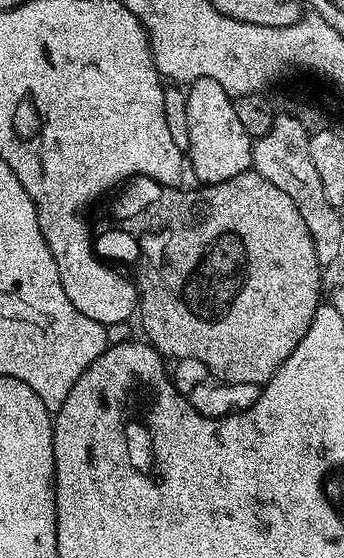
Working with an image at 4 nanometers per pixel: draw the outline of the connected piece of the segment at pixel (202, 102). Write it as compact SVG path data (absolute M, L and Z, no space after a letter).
M201 78L194 80L186 89L187 113L189 114L189 146L185 149L189 157L189 168L195 171L200 185L219 184L229 178L237 178L237 174L248 171L251 168L251 146L253 137L241 126L237 119L235 101L213 78Z

